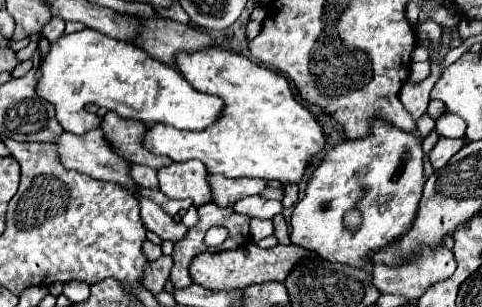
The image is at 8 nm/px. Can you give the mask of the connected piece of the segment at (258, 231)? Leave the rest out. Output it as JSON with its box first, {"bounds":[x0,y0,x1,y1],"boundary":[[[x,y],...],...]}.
{"bounds":[251,219,273,243],"boundary":[[[251,219],[251,241],[253,243],[257,243],[269,235],[273,235],[271,219]]]}

